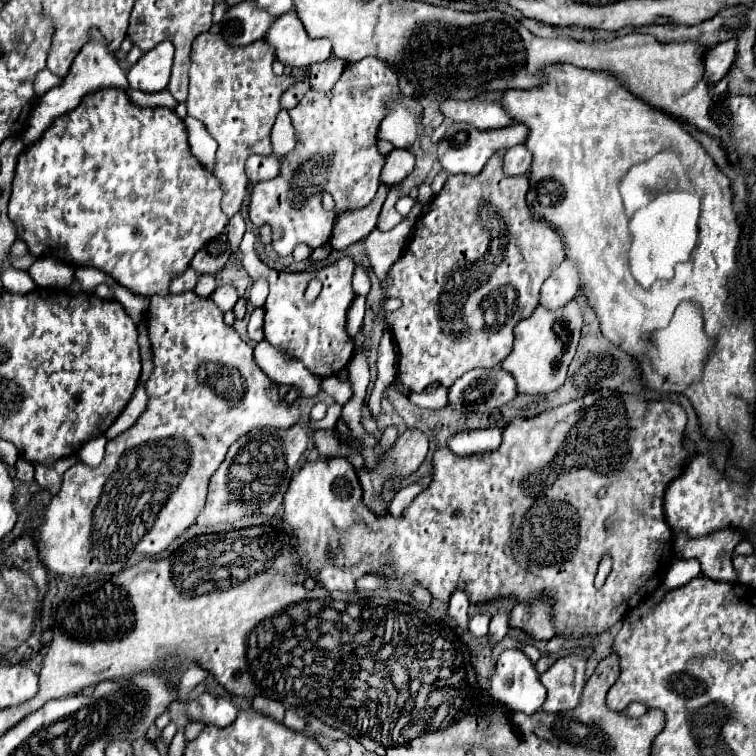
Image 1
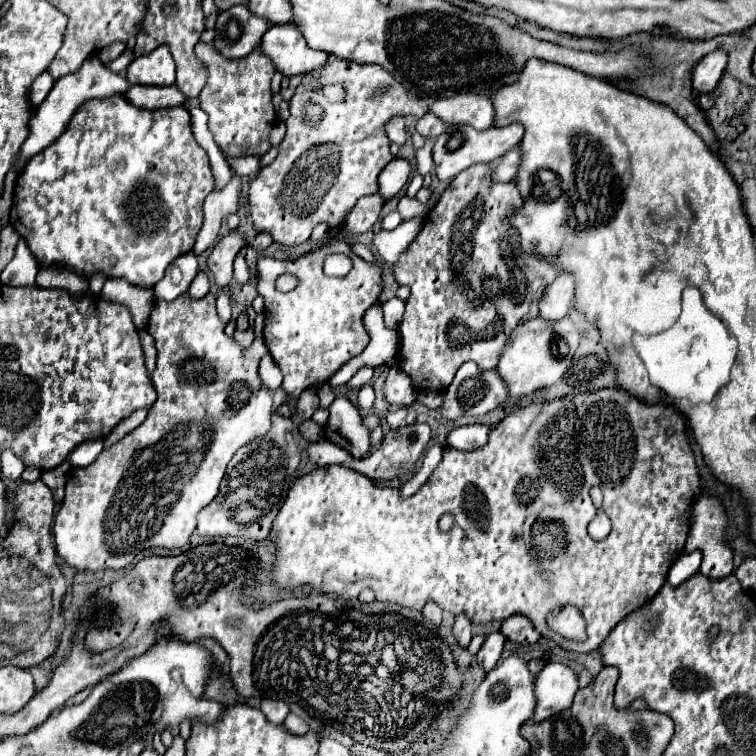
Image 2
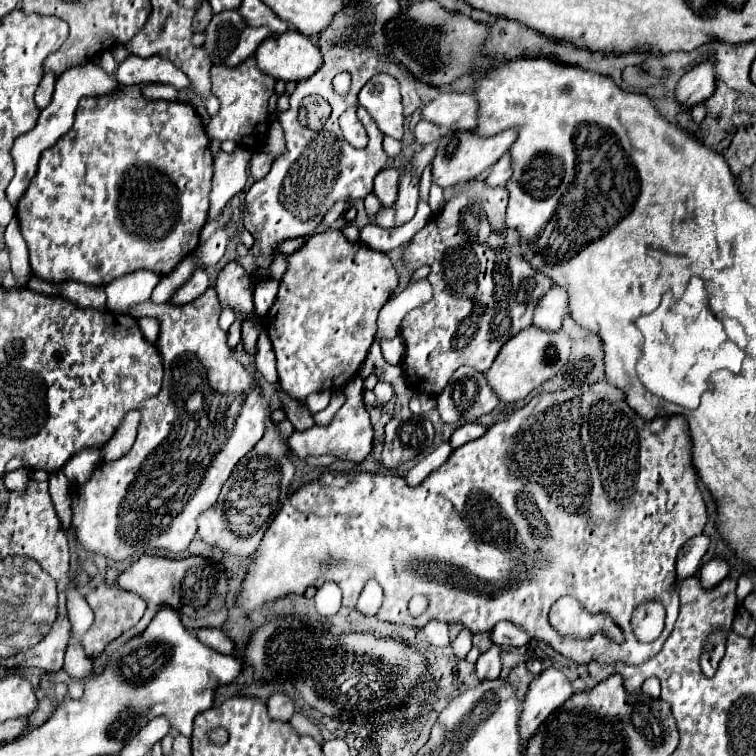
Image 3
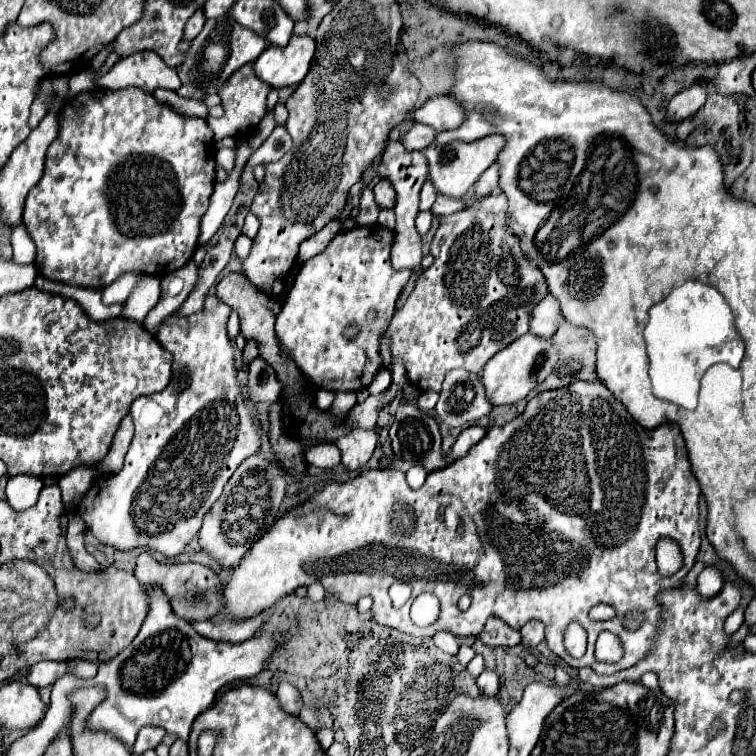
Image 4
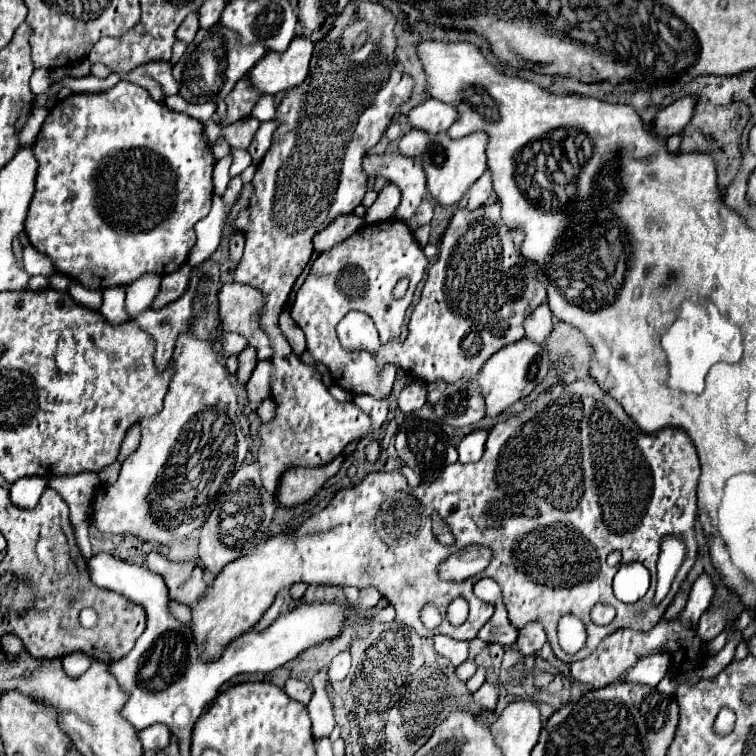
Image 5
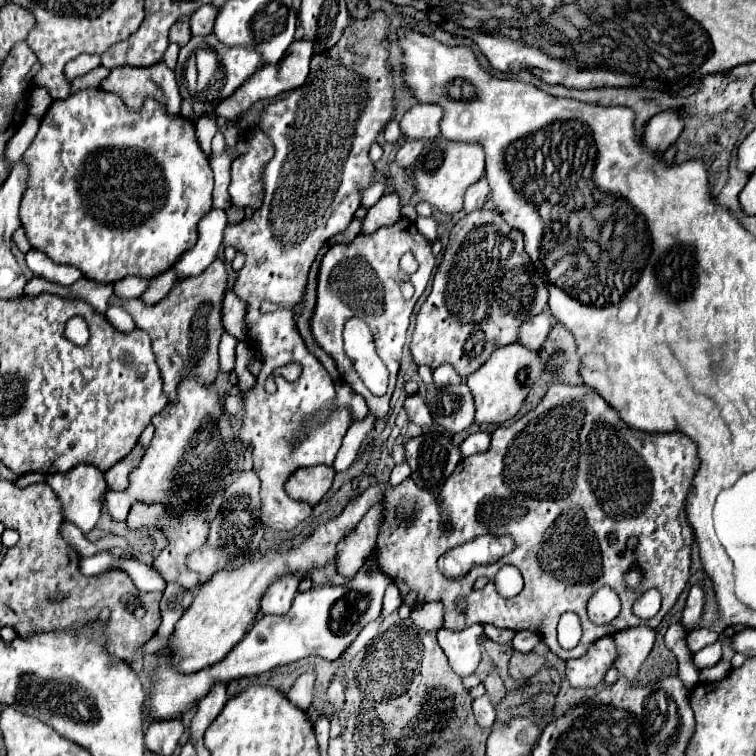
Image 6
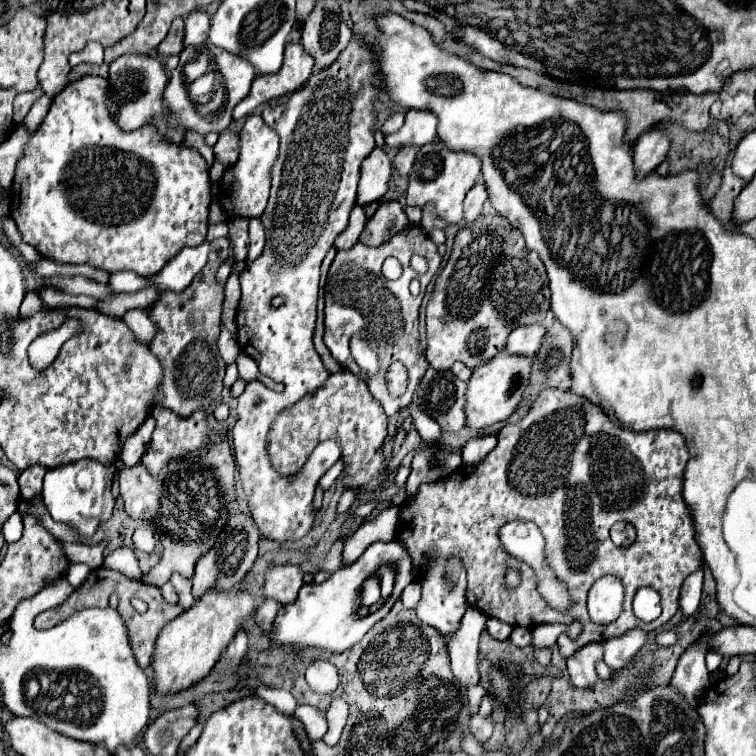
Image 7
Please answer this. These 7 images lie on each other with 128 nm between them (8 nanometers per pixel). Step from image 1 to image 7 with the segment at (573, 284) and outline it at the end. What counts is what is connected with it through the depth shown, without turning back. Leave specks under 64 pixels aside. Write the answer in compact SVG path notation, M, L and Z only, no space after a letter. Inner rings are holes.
M530 324L530 326L516 328L512 336L508 336L506 352L520 354L520 356L534 356L540 348L540 340L544 332L546 332L544 324Z

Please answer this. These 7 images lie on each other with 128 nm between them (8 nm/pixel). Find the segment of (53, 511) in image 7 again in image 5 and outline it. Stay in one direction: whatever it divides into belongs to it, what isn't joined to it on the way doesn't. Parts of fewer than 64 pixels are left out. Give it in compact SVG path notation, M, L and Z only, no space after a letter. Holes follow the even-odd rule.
M80 472L76 476L58 476L48 482L50 488L60 492L60 496L70 508L70 522L74 526L78 548L86 560L92 556L88 526L90 526L92 498L98 484L100 484L100 478L96 472Z

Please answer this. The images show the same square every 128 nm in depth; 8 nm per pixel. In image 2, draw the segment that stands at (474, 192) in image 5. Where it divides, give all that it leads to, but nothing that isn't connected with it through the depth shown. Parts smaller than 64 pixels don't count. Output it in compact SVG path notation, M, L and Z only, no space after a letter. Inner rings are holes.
M512 148L502 160L500 164L494 168L494 180L500 180L500 182L510 182L516 178L518 174L518 168L520 168L520 162L522 162L522 152L520 148Z

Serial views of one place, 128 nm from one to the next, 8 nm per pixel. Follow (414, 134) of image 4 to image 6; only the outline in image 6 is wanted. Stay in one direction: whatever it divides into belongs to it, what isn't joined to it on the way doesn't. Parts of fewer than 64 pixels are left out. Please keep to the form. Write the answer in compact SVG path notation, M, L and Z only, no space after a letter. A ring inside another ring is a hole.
M406 138L406 142L398 148L396 152L396 162L402 166L402 168L408 168L416 162L416 158L420 156L422 152L422 146L424 142L422 140L412 140L412 138Z

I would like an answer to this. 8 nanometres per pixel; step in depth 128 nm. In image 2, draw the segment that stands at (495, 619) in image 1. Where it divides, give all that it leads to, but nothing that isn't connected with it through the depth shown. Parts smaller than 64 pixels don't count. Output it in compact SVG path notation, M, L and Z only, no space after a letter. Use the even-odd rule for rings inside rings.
M492 632L486 636L482 648L478 650L478 660L486 672L490 672L496 666L498 658L502 654L502 648L504 648L504 640L506 638L502 632Z

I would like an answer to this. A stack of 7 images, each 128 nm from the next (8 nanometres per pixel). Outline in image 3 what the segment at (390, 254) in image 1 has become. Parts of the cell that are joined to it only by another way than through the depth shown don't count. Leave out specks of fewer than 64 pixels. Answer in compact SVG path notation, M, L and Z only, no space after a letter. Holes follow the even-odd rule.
M420 200L418 202L418 210L414 214L414 218L394 230L384 230L376 224L368 224L360 230L360 242L362 244L368 244L372 250L376 252L390 252L390 250L396 250L404 244L408 244L408 240L412 240L412 236L424 228L424 224L428 224L432 212L430 212L430 206L428 202ZM400 336L396 338L388 338L388 340L380 340L380 348L384 354L384 360L388 364L400 364L402 356L404 356L404 342Z

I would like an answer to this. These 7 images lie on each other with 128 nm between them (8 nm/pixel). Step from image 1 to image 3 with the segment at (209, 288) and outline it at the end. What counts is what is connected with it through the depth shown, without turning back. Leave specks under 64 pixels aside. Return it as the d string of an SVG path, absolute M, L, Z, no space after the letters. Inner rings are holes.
M198 268L192 274L192 280L188 280L188 284L184 284L184 288L180 288L180 292L176 296L172 296L172 304L188 304L190 300L196 300L204 290L208 290L210 282L208 282L208 274L204 268Z

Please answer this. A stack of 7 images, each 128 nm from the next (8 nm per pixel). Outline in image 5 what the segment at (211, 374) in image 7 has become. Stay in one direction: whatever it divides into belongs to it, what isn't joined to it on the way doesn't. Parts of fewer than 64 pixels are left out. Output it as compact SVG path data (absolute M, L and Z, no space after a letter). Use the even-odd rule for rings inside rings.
M208 258L192 270L188 290L184 292L184 296L180 296L180 300L164 306L162 310L146 310L136 318L140 328L144 328L144 332L148 332L156 342L156 366L164 368L164 364L168 364L168 360L172 358L176 336L180 332L186 332L188 328L192 328L192 332L196 332L196 336L216 338L218 324L220 324L220 320L218 320L218 290L220 290L220 264L218 264L218 260Z

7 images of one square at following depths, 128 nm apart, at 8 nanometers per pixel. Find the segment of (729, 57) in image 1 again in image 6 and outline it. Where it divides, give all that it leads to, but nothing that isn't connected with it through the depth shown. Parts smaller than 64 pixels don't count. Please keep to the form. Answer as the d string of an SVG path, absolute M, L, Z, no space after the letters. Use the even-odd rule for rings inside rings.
M664 110L648 122L644 132L644 146L652 154L662 154L668 146L672 146L672 142L676 142L682 128L684 128L684 118L680 116L680 112Z

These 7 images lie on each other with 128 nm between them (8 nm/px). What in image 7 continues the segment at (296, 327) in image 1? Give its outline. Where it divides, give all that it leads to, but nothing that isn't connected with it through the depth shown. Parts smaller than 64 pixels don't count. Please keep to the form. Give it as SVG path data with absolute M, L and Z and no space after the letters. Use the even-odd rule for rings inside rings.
M408 224L404 230L400 230L398 234L394 234L390 240L386 240L384 244L370 248L362 242L356 242L350 250L338 250L336 258L330 266L328 272L328 280L324 286L324 300L326 300L326 308L324 308L324 344L328 346L330 354L338 360L338 364L346 370L352 368L352 374L360 376L360 368L354 362L350 348L348 348L348 340L352 334L364 334L364 338L370 342L370 346L378 352L380 362L386 366L392 362L402 362L408 370L408 388L402 396L392 396L388 392L386 386L368 386L370 394L382 404L384 414L390 418L394 416L400 408L408 406L412 402L412 396L424 376L424 370L428 368L428 362L424 360L424 354L418 346L418 308L424 296L424 290L428 286L428 282L432 280L432 276L438 272L440 268L440 254L436 252L436 244L430 240L430 236L424 232L424 228L420 224ZM418 252L428 260L428 272L426 274L416 274L410 266L408 260L410 256ZM394 256L400 260L404 272L402 278L390 282L382 276L382 262ZM412 278L420 280L420 296L412 296L408 290L408 284Z

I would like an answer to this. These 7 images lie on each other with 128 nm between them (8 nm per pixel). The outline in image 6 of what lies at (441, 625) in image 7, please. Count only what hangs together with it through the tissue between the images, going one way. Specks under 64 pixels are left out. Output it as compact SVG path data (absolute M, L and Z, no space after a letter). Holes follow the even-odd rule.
M424 604L420 608L414 608L410 614L412 622L424 630L438 630L442 624L442 616L444 616L442 604Z

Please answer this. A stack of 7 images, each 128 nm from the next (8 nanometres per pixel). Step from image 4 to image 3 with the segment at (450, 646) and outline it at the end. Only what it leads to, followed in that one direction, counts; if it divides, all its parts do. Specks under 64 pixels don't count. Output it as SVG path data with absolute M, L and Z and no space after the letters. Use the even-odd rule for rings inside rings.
M430 620L430 622L424 626L424 634L426 634L428 642L434 644L434 646L448 646L448 644L450 644L448 624L444 624L444 622L440 622L440 620Z

